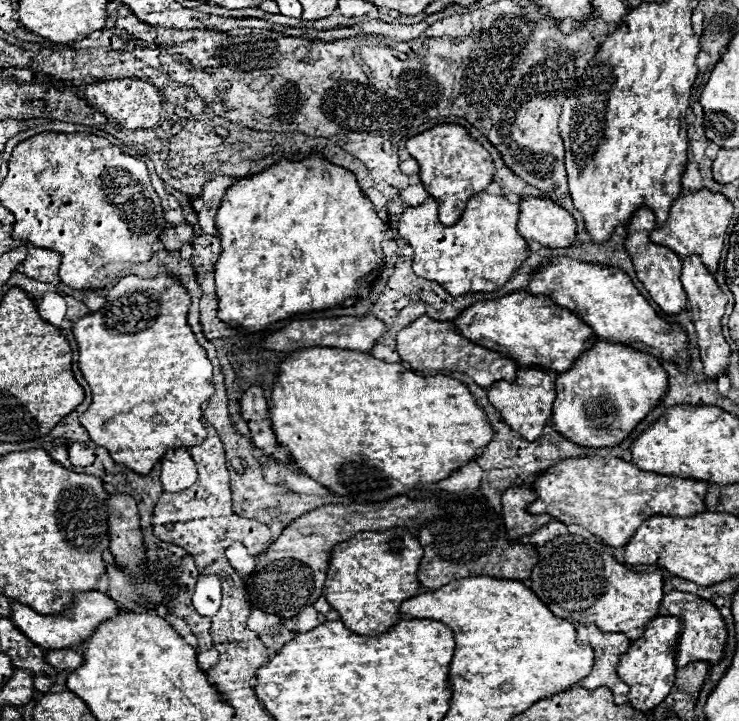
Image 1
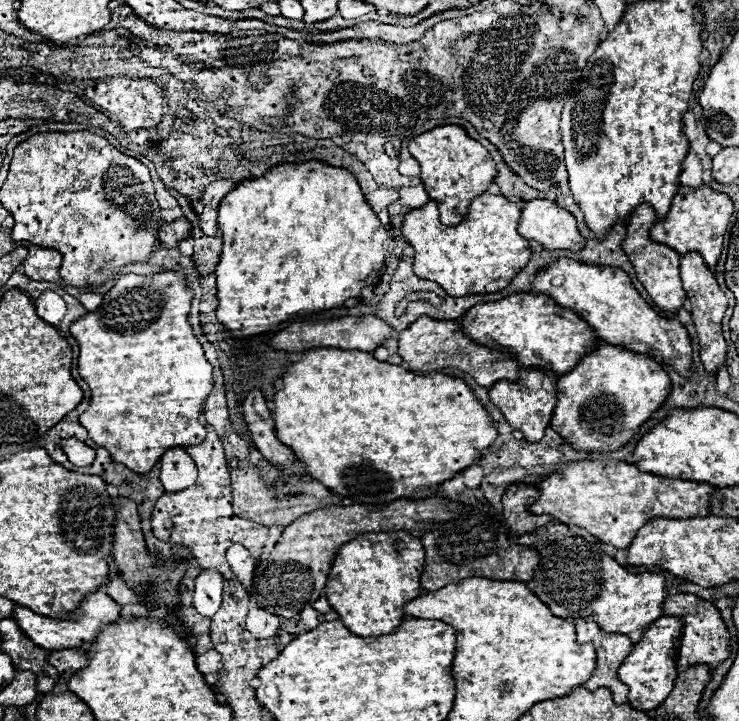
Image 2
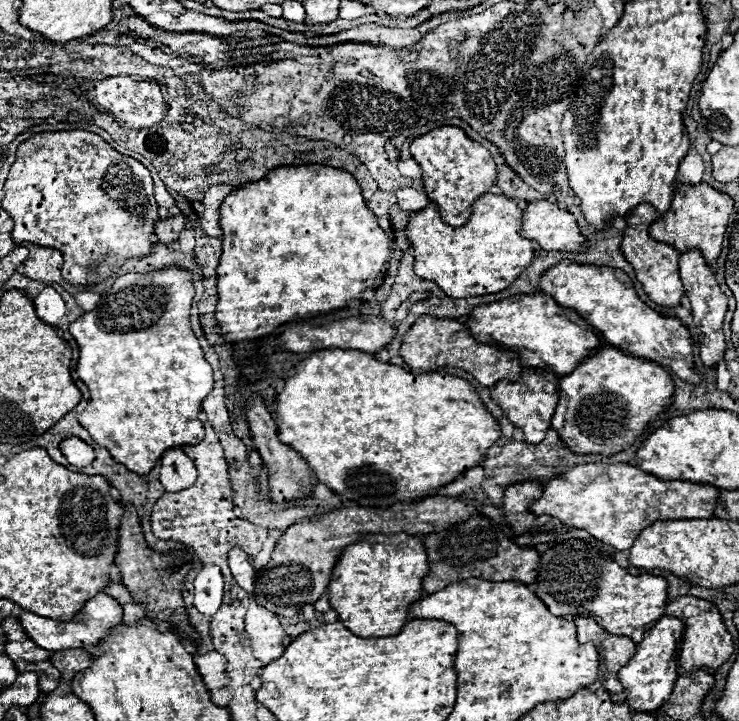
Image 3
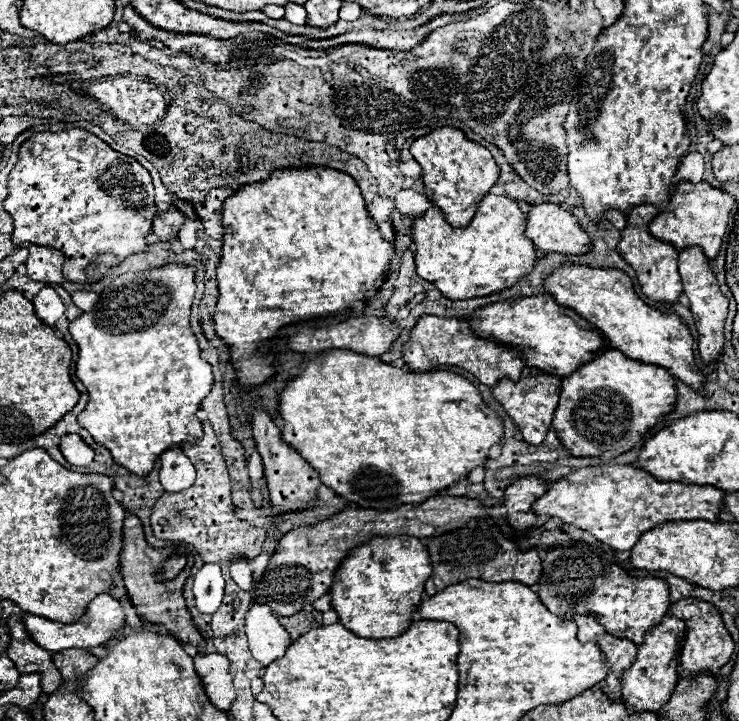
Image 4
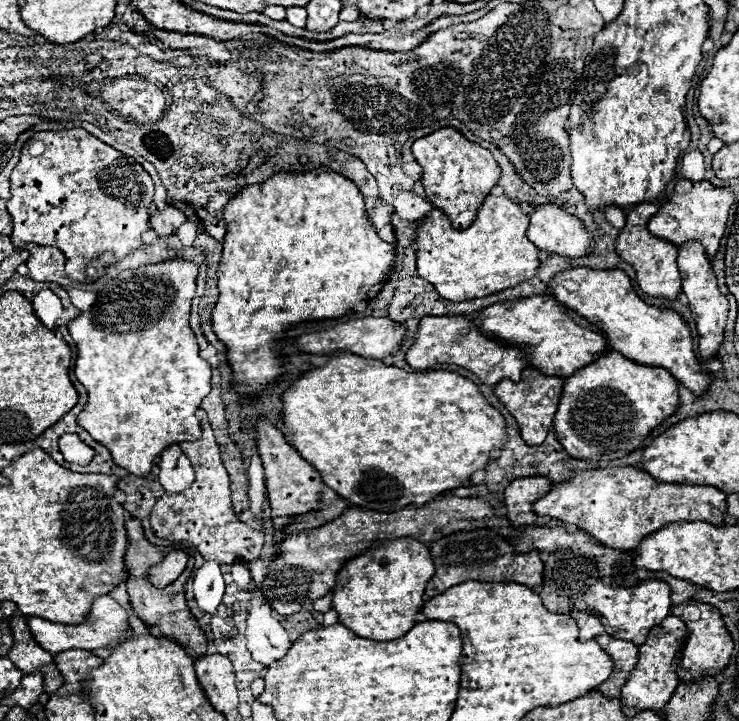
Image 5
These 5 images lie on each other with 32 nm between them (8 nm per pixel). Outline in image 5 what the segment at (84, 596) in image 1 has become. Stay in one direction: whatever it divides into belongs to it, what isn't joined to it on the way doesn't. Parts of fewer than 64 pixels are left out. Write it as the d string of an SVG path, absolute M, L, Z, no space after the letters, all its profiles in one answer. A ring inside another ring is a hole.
M108 594L98 596L92 602L92 608L88 612L88 616L84 618L82 624L76 626L68 626L68 624L58 624L58 622L50 622L44 618L36 618L36 616L28 616L28 630L32 632L34 640L48 652L58 654L64 650L72 650L72 648L82 648L82 650L96 650L96 648L106 648L110 644L118 644L120 640L126 640L126 634L130 630L128 626L128 612Z

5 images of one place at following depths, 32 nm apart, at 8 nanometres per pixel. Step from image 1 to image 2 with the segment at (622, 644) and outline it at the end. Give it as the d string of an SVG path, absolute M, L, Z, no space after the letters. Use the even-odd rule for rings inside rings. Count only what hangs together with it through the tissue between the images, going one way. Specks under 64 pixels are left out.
M576 620L576 634L580 644L594 644L596 648L596 670L594 674L582 684L588 690L596 690L600 686L612 690L614 702L616 704L626 704L626 694L628 686L620 682L616 676L618 664L624 662L624 656L628 656L632 648L632 640L624 634L610 634L600 630L598 624L586 622L586 620Z

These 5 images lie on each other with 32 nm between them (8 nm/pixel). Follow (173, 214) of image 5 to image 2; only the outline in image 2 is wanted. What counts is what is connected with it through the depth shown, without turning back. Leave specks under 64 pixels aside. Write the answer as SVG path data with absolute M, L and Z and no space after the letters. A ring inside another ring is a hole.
M180 218L176 222L166 222L160 226L158 232L158 240L166 246L166 248L178 248L178 244L188 238L188 234L192 232L192 226L188 220Z

